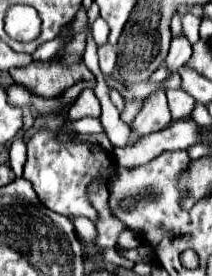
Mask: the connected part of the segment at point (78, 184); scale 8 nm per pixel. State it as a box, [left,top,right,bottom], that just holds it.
[24,131,114,221]

